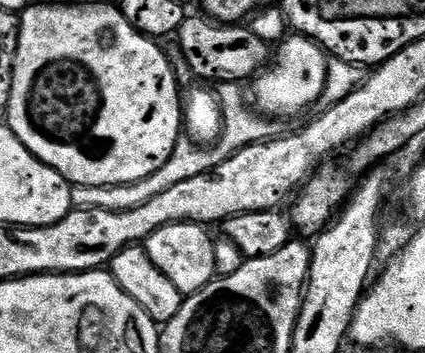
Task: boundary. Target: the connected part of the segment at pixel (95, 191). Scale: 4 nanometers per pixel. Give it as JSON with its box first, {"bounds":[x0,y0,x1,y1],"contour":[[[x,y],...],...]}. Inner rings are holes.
{"bounds":[70,84,271,212],"contour":[[[238,84],[217,85],[216,95],[222,107],[222,134],[218,137],[217,144],[213,146],[203,146],[194,143],[189,138],[179,139],[178,145],[172,150],[172,158],[156,170],[148,178],[144,178],[135,184],[117,184],[116,186],[80,186],[73,185],[70,190],[70,202],[74,208],[99,208],[100,210],[112,210],[113,212],[123,212],[132,210],[148,198],[156,198],[156,194],[164,194],[164,190],[176,186],[176,182],[184,182],[184,178],[196,178],[196,174],[204,174],[211,171],[218,164],[223,164],[229,156],[241,148],[246,148],[250,144],[258,144],[261,140],[271,139],[271,121],[267,117],[259,114],[252,107],[251,101],[241,92]]]}

